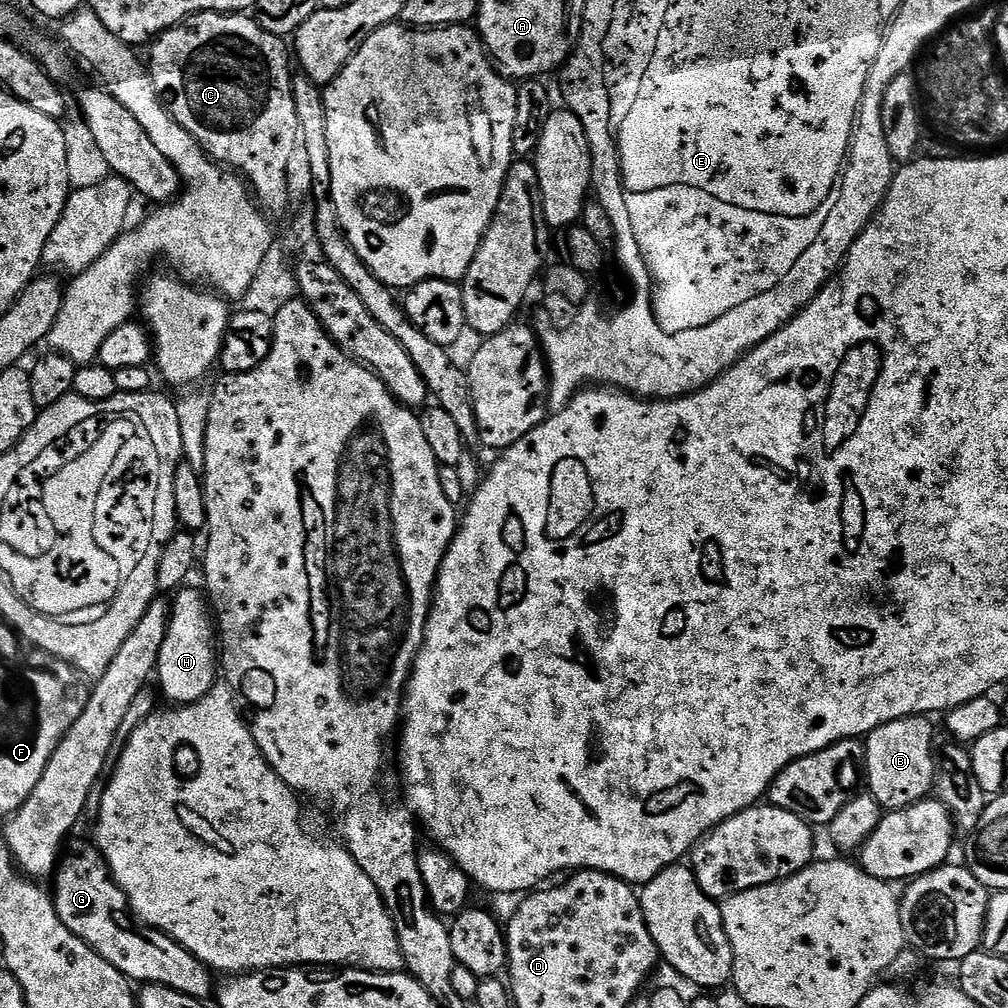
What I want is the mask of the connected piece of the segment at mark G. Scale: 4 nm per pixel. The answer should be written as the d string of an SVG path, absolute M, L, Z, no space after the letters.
M95 843L76 844L67 856L68 853L59 861L54 872L54 899L57 913L68 930L79 940L86 941L129 981L140 980L141 985L161 984L195 1000L208 1002L211 996L213 999L213 969L197 960L174 938L141 923L128 903L128 895L112 879L104 853Z

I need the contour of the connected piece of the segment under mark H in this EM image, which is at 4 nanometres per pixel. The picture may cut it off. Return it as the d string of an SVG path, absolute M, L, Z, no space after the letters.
M185 587L175 593L176 600L171 603L172 617L168 620L166 642L162 642L162 654L156 663L155 675L160 676L159 691L173 705L193 704L210 691L218 682L218 644L214 639L214 616L209 601L203 591Z

